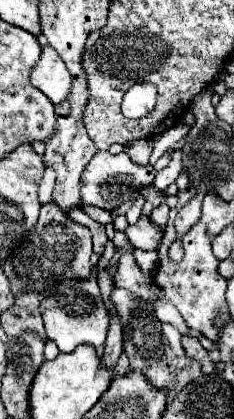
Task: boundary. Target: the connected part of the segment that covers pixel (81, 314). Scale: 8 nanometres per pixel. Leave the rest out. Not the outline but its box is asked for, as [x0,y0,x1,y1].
[41,273,109,357]

